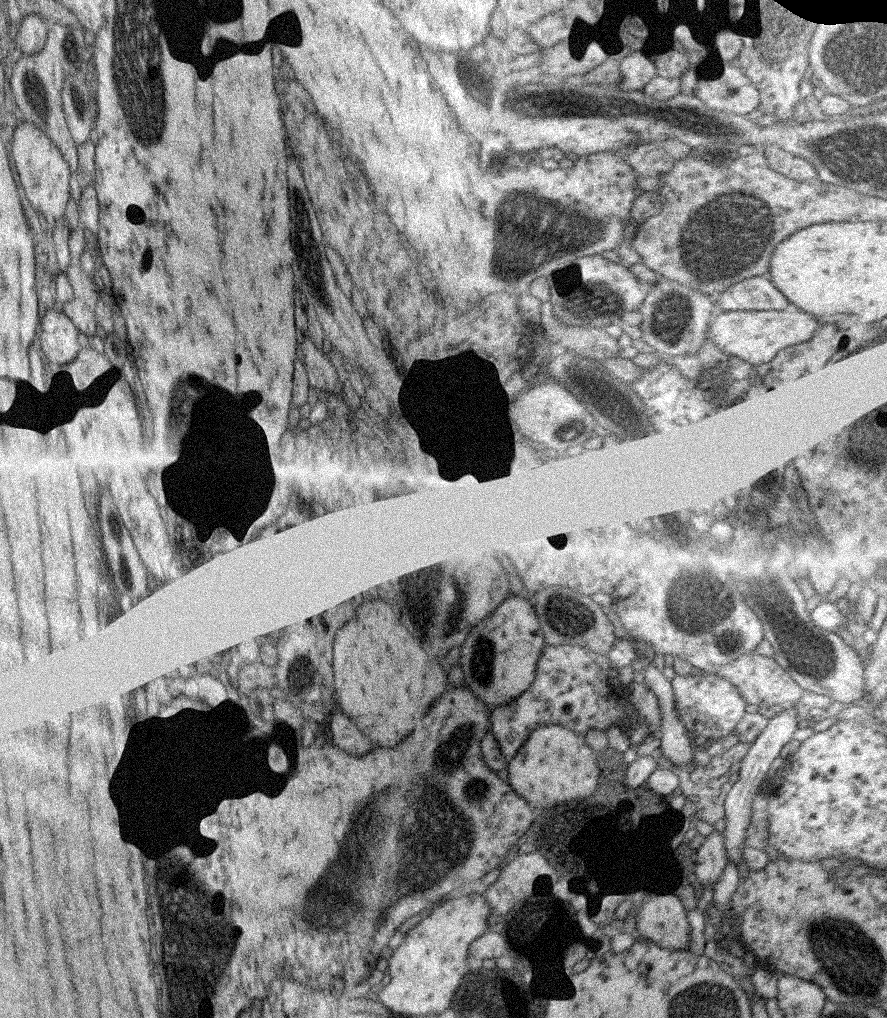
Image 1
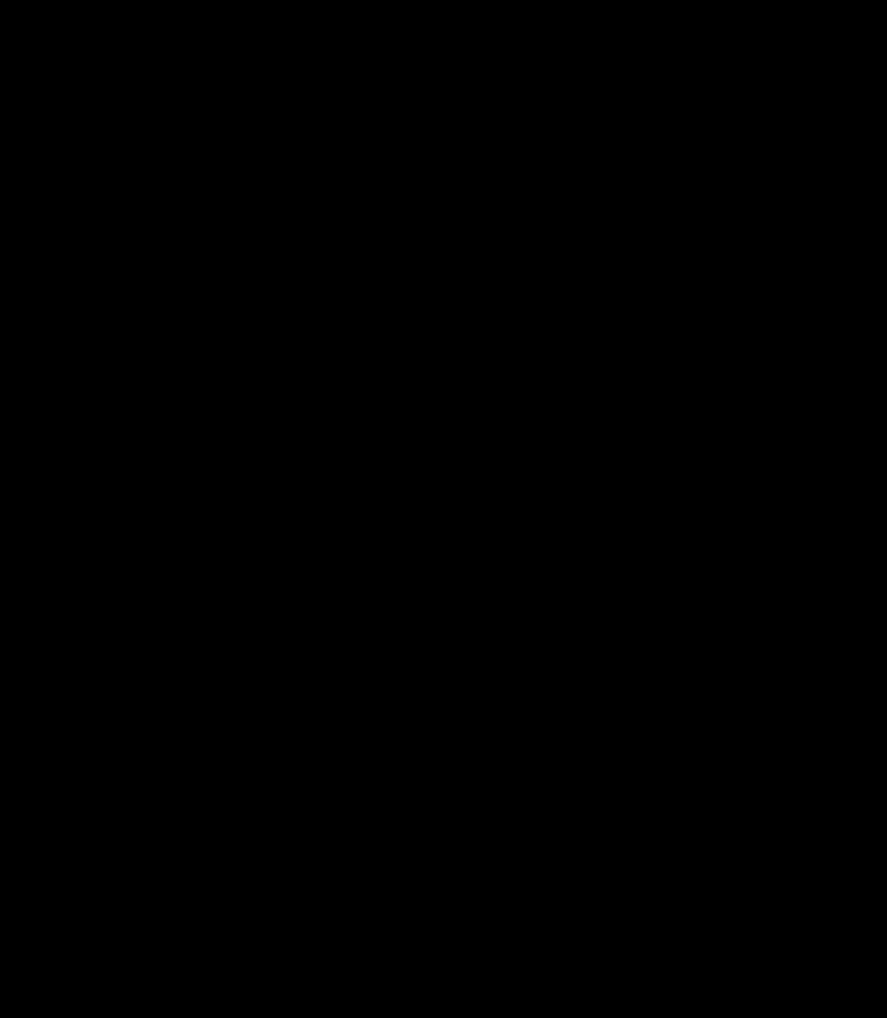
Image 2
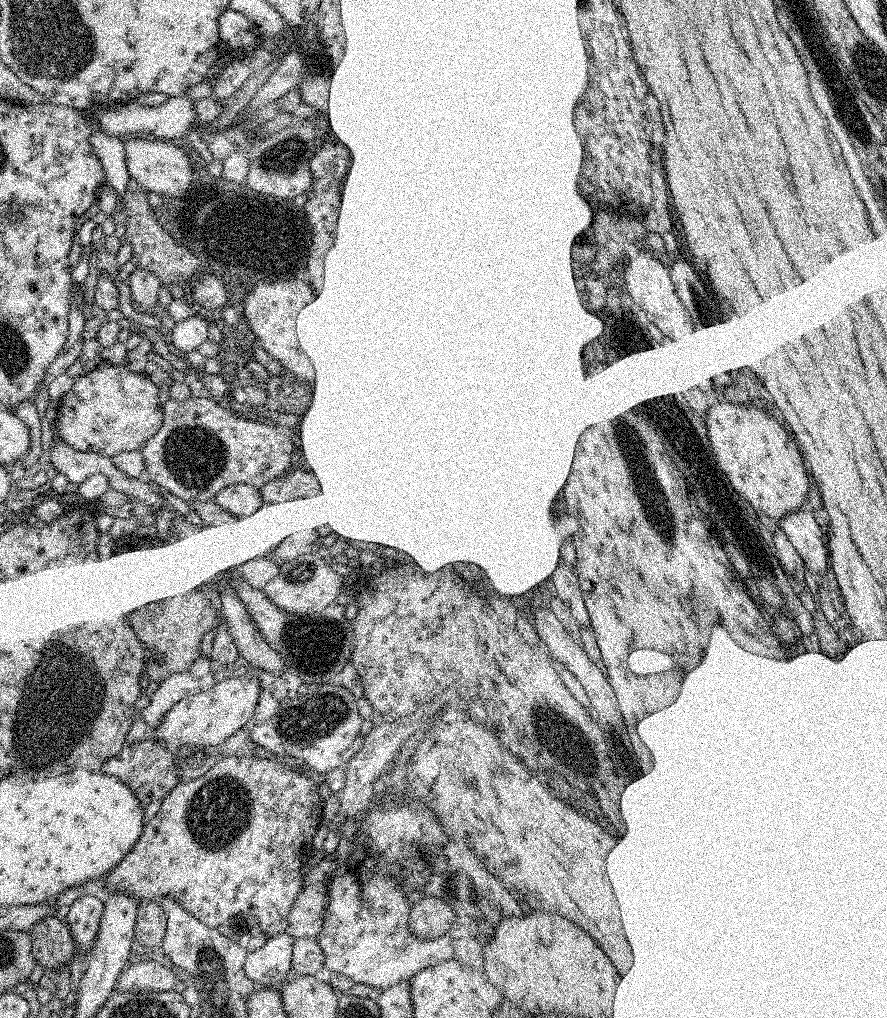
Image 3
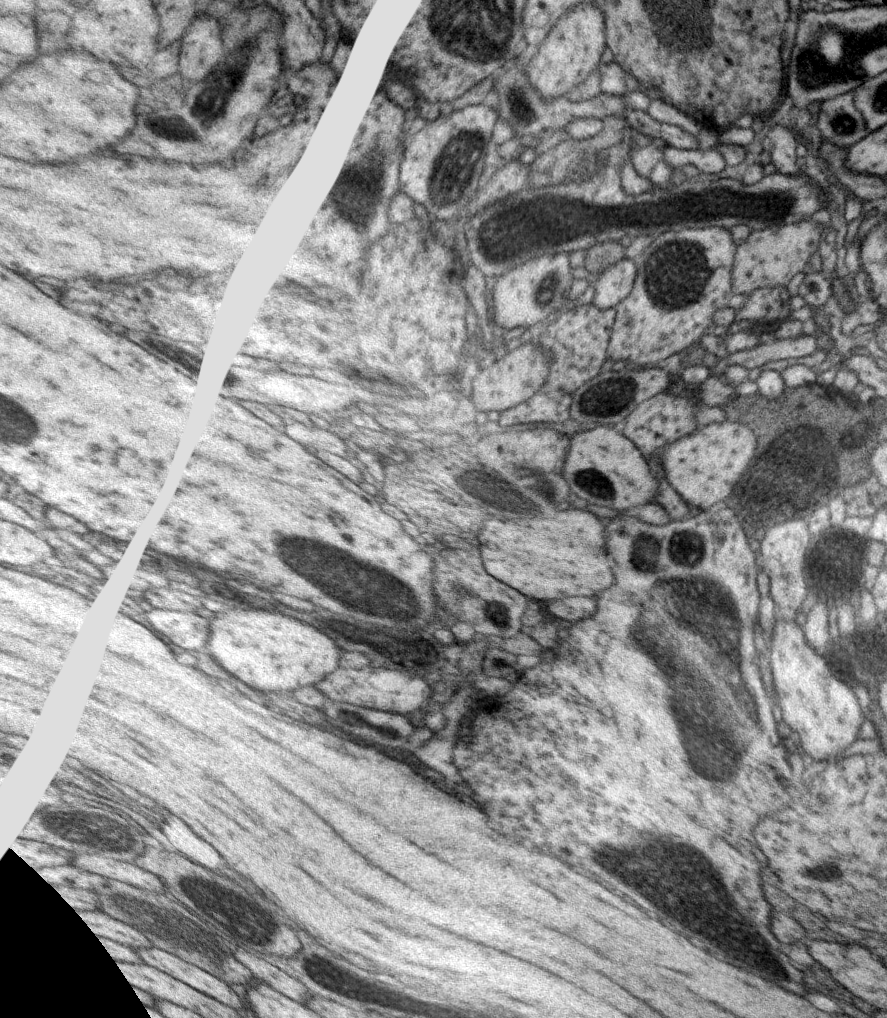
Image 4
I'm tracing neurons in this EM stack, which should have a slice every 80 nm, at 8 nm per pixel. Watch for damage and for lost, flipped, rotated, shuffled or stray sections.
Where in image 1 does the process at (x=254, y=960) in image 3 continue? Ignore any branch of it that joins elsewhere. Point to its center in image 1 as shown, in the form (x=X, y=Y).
(x=723, y=87)

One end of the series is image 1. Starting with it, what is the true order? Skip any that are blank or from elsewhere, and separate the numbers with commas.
1, 4, 3

